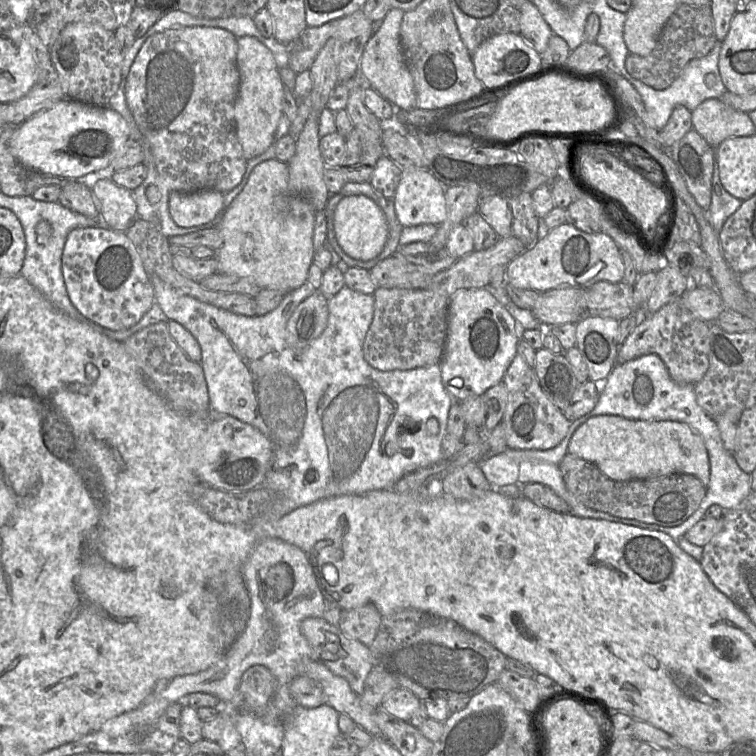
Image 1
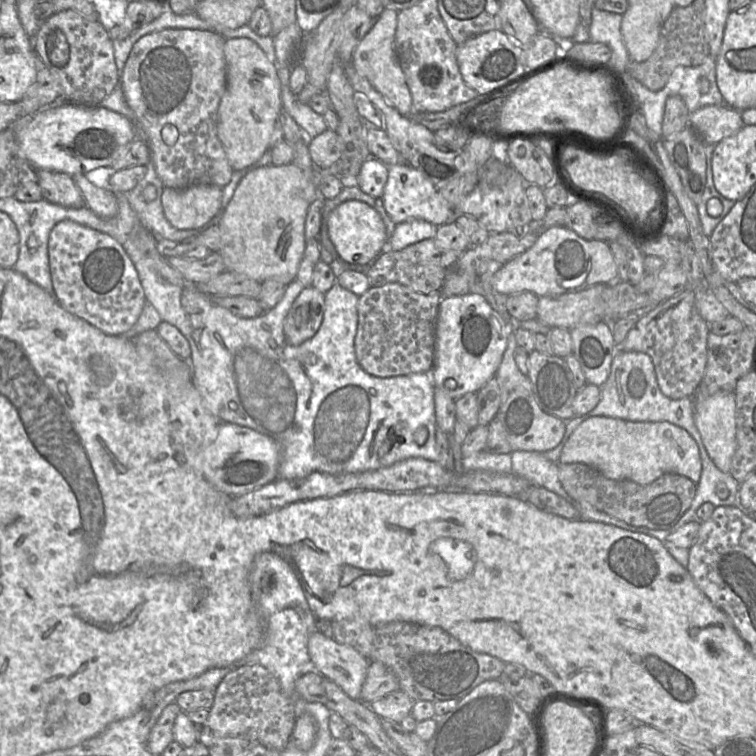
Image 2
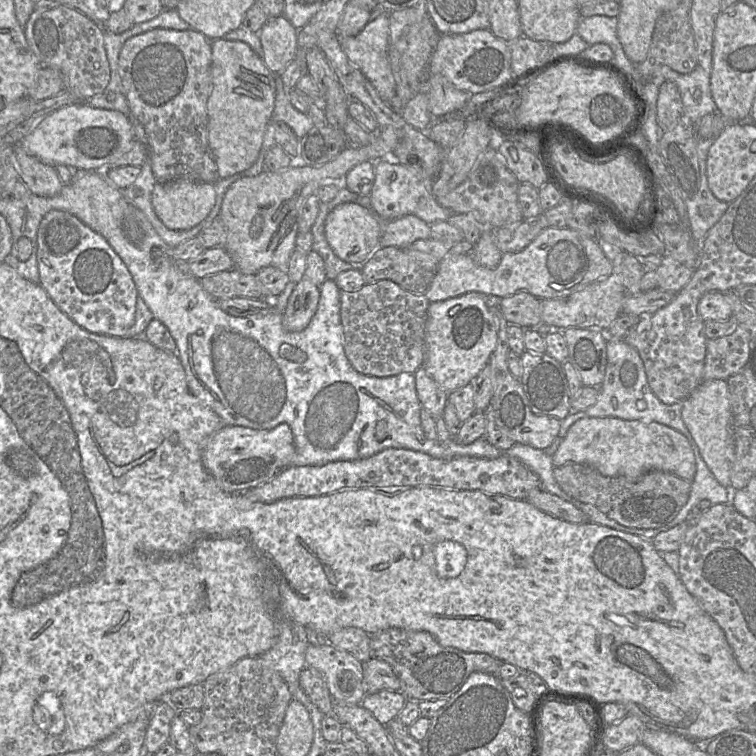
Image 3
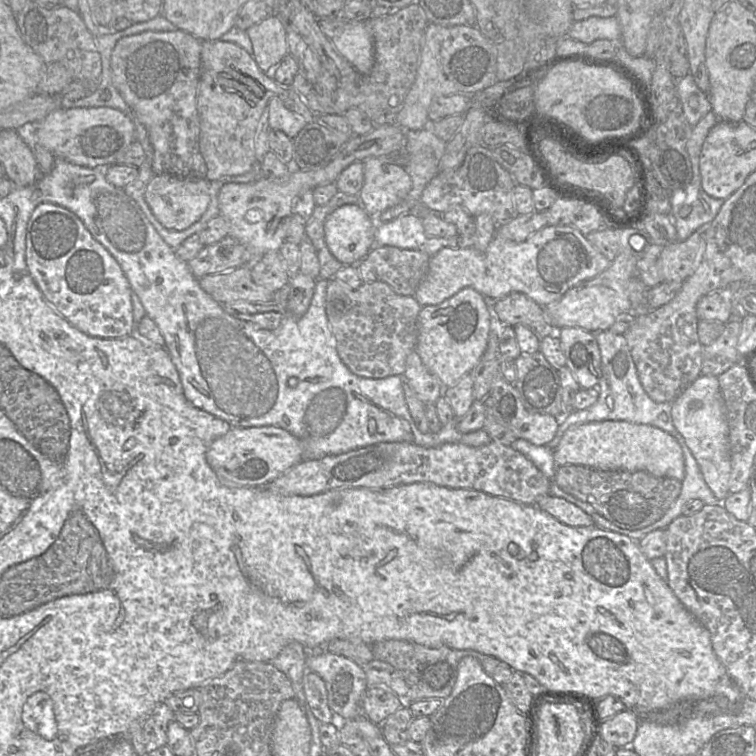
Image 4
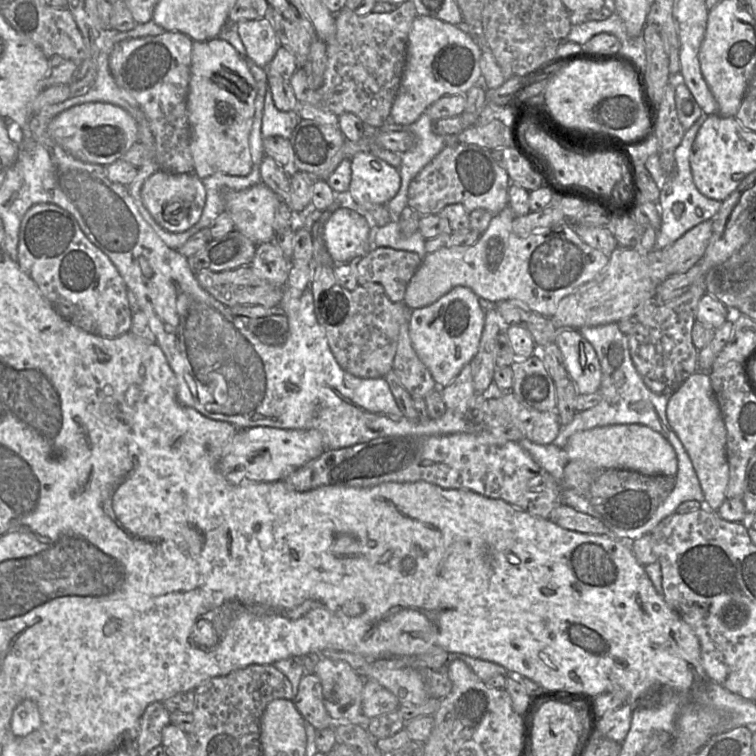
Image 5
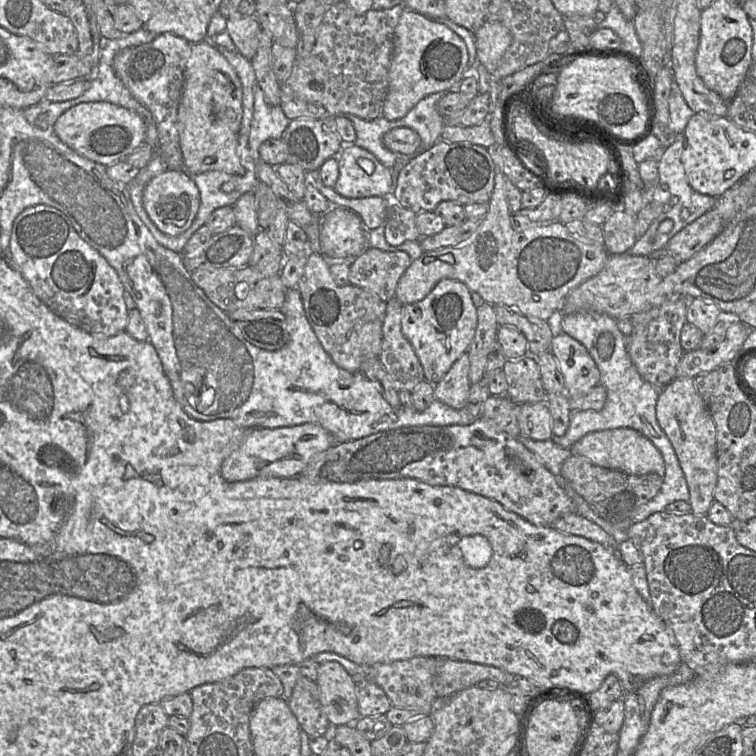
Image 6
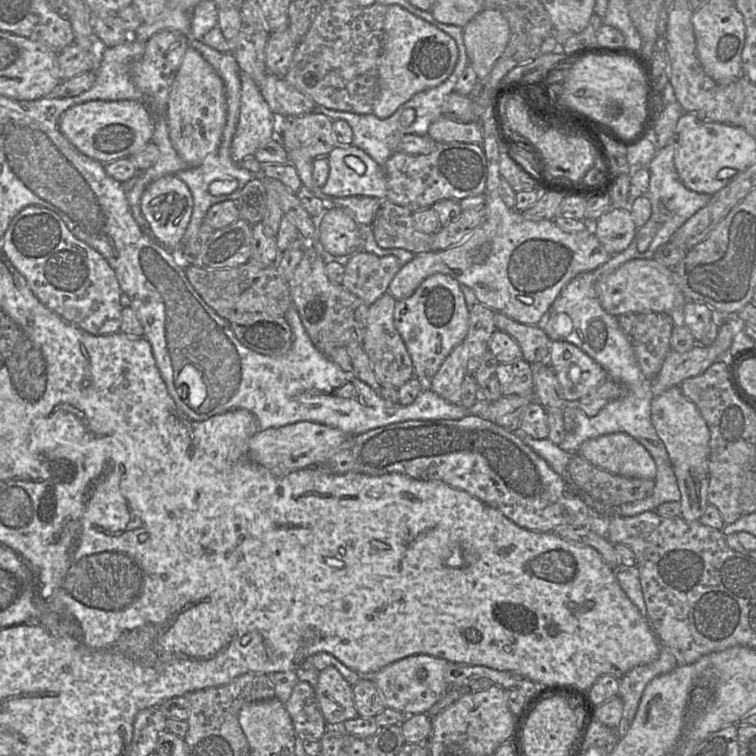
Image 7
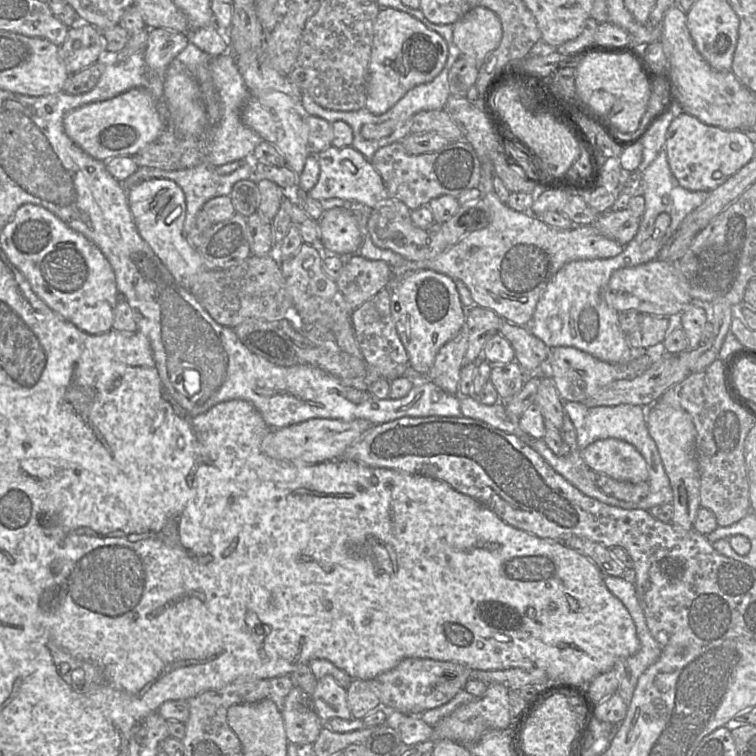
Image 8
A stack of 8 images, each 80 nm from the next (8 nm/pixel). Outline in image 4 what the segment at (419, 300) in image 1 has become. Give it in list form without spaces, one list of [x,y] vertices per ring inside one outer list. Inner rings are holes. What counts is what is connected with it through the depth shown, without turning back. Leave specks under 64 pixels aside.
[[[335,278],[328,280],[325,311],[336,340],[338,355],[353,374],[362,378],[382,379],[404,374],[406,359],[416,348],[418,315],[421,308],[414,297],[400,296],[383,282],[363,283],[356,290],[351,290]]]

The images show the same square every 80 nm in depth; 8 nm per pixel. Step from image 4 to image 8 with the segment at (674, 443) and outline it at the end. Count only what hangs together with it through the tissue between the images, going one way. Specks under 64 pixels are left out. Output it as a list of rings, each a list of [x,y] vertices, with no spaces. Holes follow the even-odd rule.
[[[616,438],[597,440],[580,453],[590,470],[616,481],[635,484],[648,479],[645,459],[633,445],[625,441]]]

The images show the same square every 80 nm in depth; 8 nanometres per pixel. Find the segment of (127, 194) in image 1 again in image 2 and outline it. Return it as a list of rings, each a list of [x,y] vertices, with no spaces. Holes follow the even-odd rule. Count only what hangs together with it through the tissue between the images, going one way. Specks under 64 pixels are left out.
[[[85,175],[71,176],[81,190],[86,206],[97,216],[108,219],[118,213],[117,192],[111,189],[99,188],[92,184]]]

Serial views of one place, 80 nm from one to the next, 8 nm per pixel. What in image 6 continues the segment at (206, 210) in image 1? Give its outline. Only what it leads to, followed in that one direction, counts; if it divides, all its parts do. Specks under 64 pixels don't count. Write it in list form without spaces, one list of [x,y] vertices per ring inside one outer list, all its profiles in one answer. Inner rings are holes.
[[[166,170],[155,176],[143,191],[143,207],[151,221],[164,234],[178,236],[193,223],[200,206],[200,192],[185,170]]]

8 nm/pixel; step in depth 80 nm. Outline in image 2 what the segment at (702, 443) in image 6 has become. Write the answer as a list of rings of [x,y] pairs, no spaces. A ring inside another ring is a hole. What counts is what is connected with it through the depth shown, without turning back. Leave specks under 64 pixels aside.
[[[719,391],[694,403],[694,422],[714,465],[730,473],[737,449],[735,395]]]

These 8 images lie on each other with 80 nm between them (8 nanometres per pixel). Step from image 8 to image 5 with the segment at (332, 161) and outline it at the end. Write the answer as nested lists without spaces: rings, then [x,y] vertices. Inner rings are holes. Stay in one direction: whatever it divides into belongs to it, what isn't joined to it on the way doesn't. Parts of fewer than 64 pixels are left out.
[[[359,152],[351,159],[351,181],[347,194],[360,207],[386,205],[399,191],[401,178],[398,168],[380,160],[376,156]]]

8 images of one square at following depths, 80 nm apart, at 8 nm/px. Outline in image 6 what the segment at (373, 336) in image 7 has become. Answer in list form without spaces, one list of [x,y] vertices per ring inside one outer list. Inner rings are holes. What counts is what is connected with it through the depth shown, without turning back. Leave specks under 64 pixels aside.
[[[396,298],[386,302],[378,360],[398,391],[411,392],[425,380],[419,359],[401,331],[402,308],[403,305]]]

